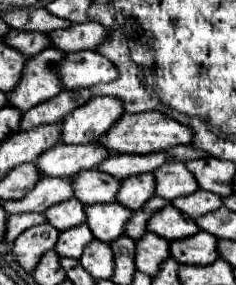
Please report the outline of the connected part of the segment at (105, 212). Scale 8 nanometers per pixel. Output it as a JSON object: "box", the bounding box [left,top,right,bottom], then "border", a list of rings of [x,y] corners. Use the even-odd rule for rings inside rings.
{"box":[86,201,132,243],"border":[[[114,201],[114,203],[86,207],[86,217],[88,217],[86,225],[90,225],[94,237],[112,243],[114,239],[124,235],[124,229],[132,219],[132,211],[128,207],[122,207],[118,201]]]}

